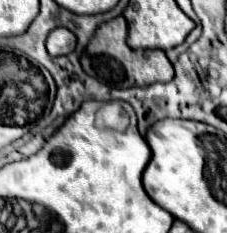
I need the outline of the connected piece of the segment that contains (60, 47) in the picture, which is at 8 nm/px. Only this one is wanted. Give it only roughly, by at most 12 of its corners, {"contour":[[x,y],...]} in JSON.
{"contour":[[52,29],[46,41],[50,55],[68,55],[76,47],[70,29]]}

